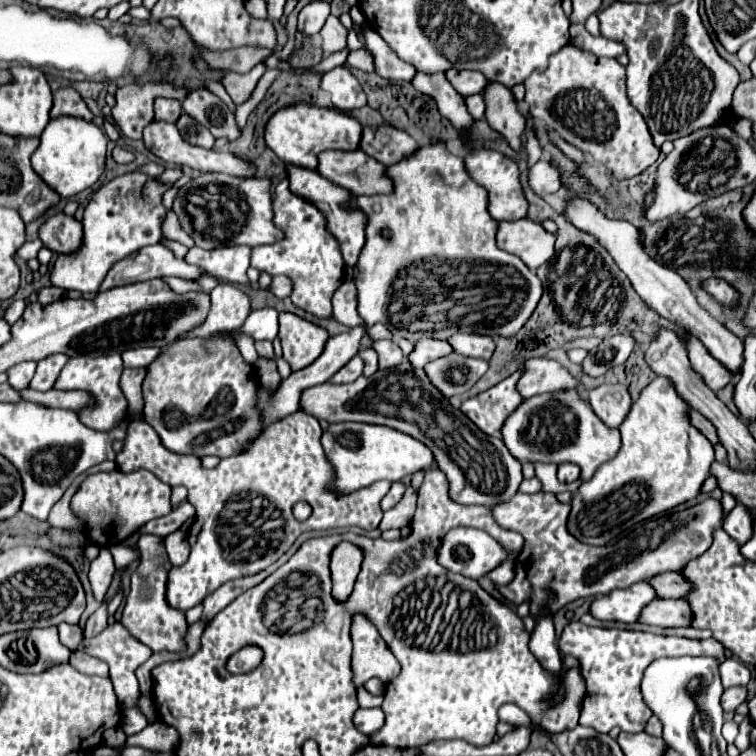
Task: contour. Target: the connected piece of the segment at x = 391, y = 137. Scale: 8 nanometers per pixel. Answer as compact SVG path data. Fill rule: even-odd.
M366 127L360 141L360 149L386 167L400 163L406 155L416 153L418 147L420 145L406 131L396 127Z

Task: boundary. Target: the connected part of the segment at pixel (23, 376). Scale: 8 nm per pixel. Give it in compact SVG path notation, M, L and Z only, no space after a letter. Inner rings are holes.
M36 363L16 365L14 371L8 371L8 383L10 383L14 389L24 389L24 387L28 387L34 371L36 371Z

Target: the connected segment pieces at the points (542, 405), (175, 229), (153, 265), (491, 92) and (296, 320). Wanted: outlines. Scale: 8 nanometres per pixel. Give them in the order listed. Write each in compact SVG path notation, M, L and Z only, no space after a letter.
M574 391L544 393L524 399L524 403L506 419L502 437L518 461L576 463L582 469L582 483L590 481L596 469L616 457L620 449L620 431L606 427Z
M168 211L166 217L164 217L164 221L162 221L162 237L172 239L172 241L180 241L186 247L192 247L194 245L194 241L190 239L190 235L182 231L182 227L180 227L178 217L176 217L174 211Z
M162 243L148 245L132 253L130 257L124 257L122 261L116 261L114 267L110 267L110 273L106 273L100 291L138 283L138 281L150 281L164 275L184 277L184 279L198 279L204 271L196 265L188 265L182 259L176 259L168 247Z
M490 81L484 89L484 103L486 103L486 113L484 119L492 129L502 133L510 147L514 151L520 149L520 135L524 131L526 119L524 115L516 109L512 91L506 89L504 85L498 85L496 81Z
M282 311L278 337L282 343L284 359L290 363L292 371L298 371L320 357L328 341L328 331L294 313Z

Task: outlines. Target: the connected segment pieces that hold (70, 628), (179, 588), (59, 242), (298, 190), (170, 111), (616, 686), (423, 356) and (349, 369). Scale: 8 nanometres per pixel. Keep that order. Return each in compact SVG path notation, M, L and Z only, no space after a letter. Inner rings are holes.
M62 623L62 625L58 627L58 631L60 631L60 641L62 641L62 645L66 645L70 651L76 651L78 645L82 643L82 639L84 639L84 631L80 629L80 625Z
M292 413L290 417L284 417L282 421L270 425L258 441L252 443L252 447L246 453L226 457L218 463L214 469L206 469L200 461L200 457L194 455L180 455L170 453L162 441L158 441L158 433L154 433L152 425L146 425L144 419L134 419L128 423L124 447L116 455L116 465L120 471L130 473L138 469L148 469L156 477L160 477L168 485L184 485L188 489L190 503L196 507L196 525L188 533L190 543L190 557L184 565L174 567L168 575L168 591L166 599L176 609L190 609L198 603L202 603L214 589L218 589L224 581L254 575L268 565L276 563L280 555L284 555L292 543L298 539L304 531L322 531L322 529L336 529L336 527L360 527L364 531L376 529L382 521L382 509L380 499L390 491L390 481L376 481L374 485L362 487L354 493L338 495L330 489L334 481L334 465L326 461L326 453L320 443L320 423L306 415L306 413ZM298 501L308 501L312 505L312 515L304 523L296 521L292 515L292 507Z
M56 213L42 223L38 237L44 247L56 253L72 253L82 243L82 223L72 215Z
M288 165L288 179L290 179L290 189L294 195L302 197L304 201L312 203L318 207L318 211L326 217L328 221L328 231L330 235L340 243L340 251L342 257L346 261L346 265L356 265L358 255L364 247L364 229L366 229L366 213L362 213L362 209L352 209L350 201L352 201L352 193L344 187L334 185L332 181L324 179L318 171L310 171L304 167L294 167Z
M158 97L154 101L154 113L158 121L170 121L174 123L180 115L182 115L182 105L178 99L166 99L166 97Z
M570 621L560 639L558 651L562 655L572 655L580 661L580 671L586 681L586 697L582 701L580 725L590 725L598 733L608 733L612 727L620 727L626 733L640 733L646 729L648 719L652 717L650 707L642 701L640 681L646 667L660 657L678 657L682 653L700 653L712 655L724 661L724 647L714 641L694 641L682 637L666 637L652 635L642 631L626 631L626 629L604 629L590 627L580 621Z
M420 339L416 345L414 345L414 351L408 355L410 363L414 367L424 367L428 361L434 361L434 359L440 359L440 357L446 357L450 355L454 349L448 341L438 341L438 339Z
M356 355L356 357L352 357L352 359L330 379L330 383L334 383L334 385L352 383L352 381L356 381L356 379L362 375L362 367L364 367L364 363L362 363L362 359Z

